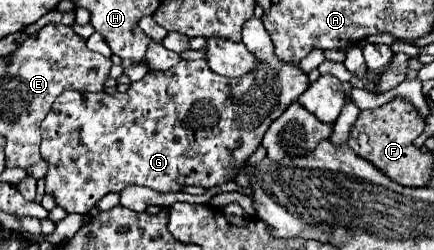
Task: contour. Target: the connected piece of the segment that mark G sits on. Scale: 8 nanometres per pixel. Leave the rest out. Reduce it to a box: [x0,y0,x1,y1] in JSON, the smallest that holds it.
[40,17,310,213]

